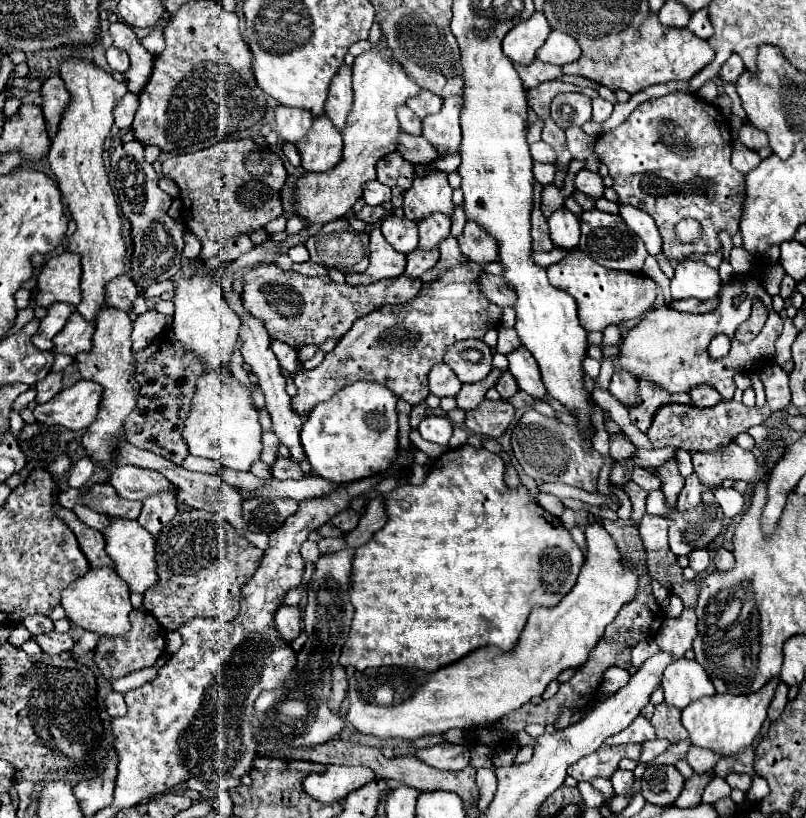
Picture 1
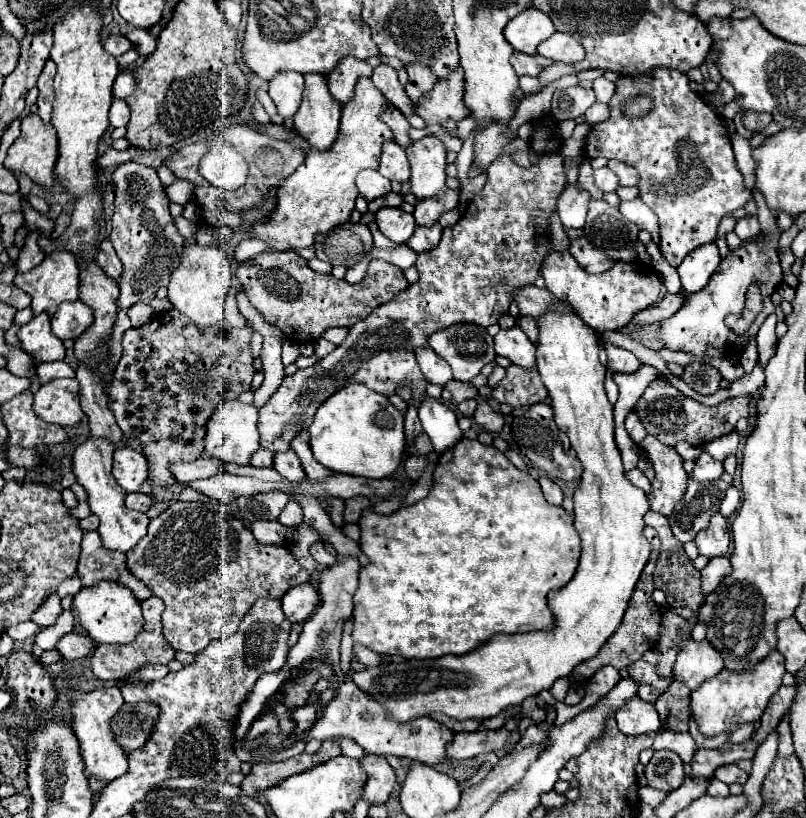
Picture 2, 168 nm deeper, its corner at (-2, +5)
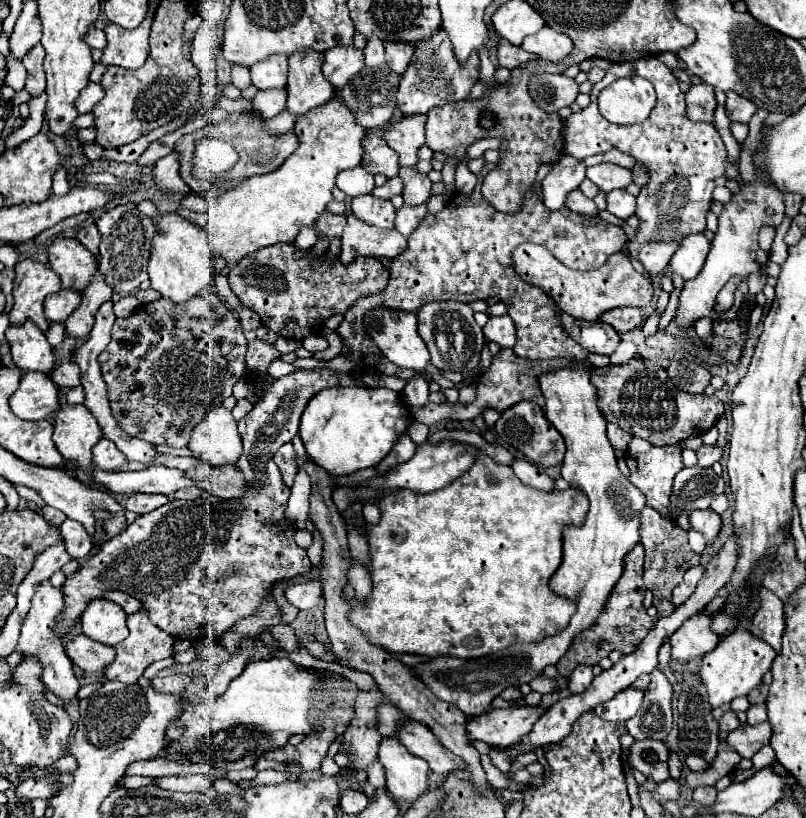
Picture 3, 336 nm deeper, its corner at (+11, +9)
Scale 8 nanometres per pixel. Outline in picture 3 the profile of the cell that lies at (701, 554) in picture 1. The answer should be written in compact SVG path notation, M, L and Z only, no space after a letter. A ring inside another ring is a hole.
M711 508L693 510L689 520L691 520L691 530L701 532L705 536L707 544L711 544L717 538L719 530L721 530L721 516L717 512L713 512Z

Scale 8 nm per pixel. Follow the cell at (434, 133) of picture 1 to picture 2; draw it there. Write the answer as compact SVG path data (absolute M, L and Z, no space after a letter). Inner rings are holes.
M458 68L450 72L448 78L436 82L434 90L420 98L416 106L418 116L424 118L426 124L444 124L444 122L460 122L468 116L468 108L464 106L464 74Z

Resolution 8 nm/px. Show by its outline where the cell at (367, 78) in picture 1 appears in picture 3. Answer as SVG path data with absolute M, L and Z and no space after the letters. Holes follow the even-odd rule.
M337 98L327 102L325 106L319 106L303 114L303 118L297 118L295 134L299 136L299 148L277 170L269 174L245 178L243 182L239 182L227 192L220 193L211 187L204 193L203 197L208 205L207 223L209 223L204 226L204 230L211 240L211 258L221 256L231 266L259 248L265 248L277 242L293 242L299 228L303 224L315 224L317 218L325 212L327 204L333 200L331 190L335 188L337 174L361 164L361 156L363 156L361 138L365 136L365 128L361 128L355 122L353 112L347 110L347 106L343 106Z

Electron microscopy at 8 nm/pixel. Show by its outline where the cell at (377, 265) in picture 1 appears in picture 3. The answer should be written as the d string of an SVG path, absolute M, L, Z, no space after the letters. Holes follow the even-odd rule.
M353 214L347 216L347 226L341 234L341 256L343 264L353 262L357 256L383 256L383 258L397 258L405 246L407 238L403 238L395 228L393 230L379 230L361 222Z

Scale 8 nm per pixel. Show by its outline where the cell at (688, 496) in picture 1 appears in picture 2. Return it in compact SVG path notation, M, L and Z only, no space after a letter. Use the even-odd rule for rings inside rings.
M702 452L696 458L696 466L694 466L690 478L698 480L698 482L710 482L710 480L718 480L722 476L722 472L724 472L722 462L716 462L708 452Z

